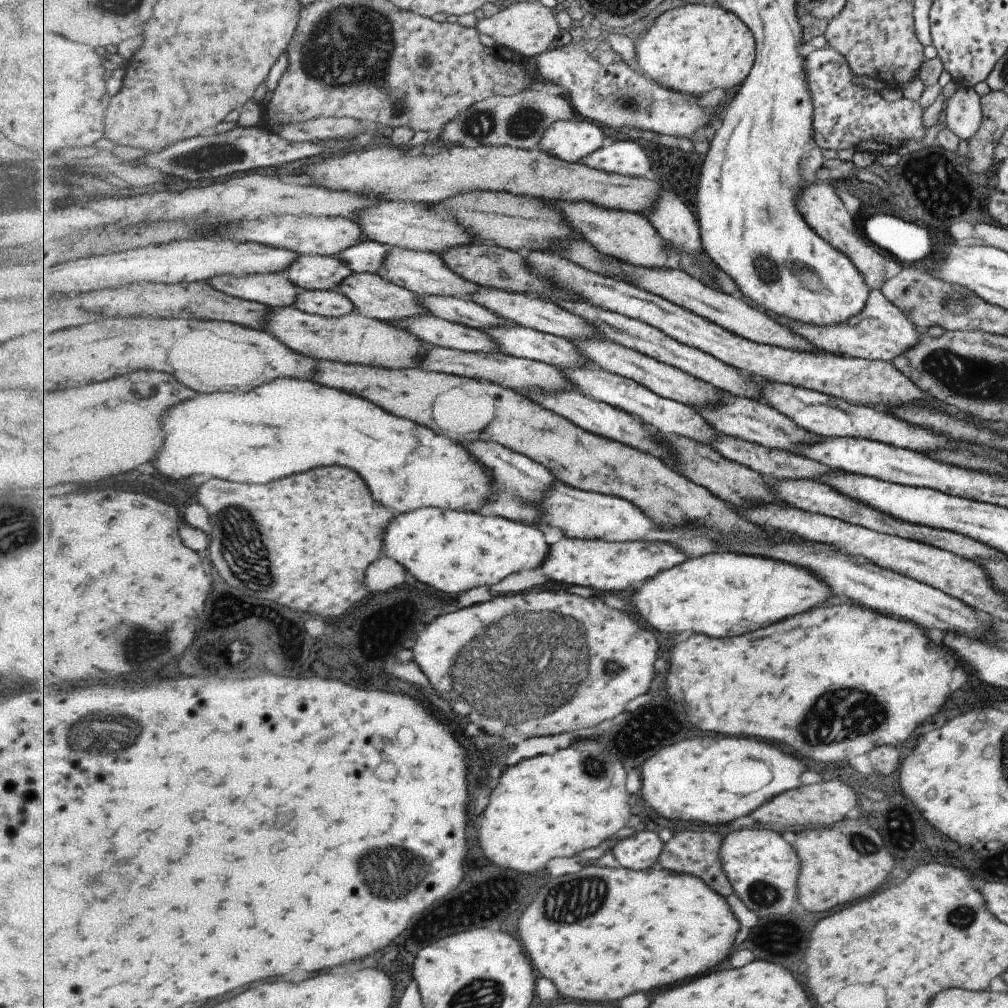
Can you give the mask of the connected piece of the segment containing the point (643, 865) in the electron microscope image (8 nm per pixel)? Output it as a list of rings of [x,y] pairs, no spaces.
[[[647,830],[621,839],[613,852],[625,868],[640,871],[656,867],[664,850],[665,844],[657,832]]]

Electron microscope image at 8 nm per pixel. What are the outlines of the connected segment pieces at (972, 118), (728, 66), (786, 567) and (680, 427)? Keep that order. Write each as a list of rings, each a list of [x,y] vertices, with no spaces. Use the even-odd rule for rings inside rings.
[[[957,84],[954,93],[944,103],[945,126],[959,139],[969,140],[982,121],[980,97],[973,87]]]
[[[687,3],[668,10],[635,41],[639,69],[662,87],[687,96],[699,96],[715,88],[727,92],[737,90],[756,63],[753,32],[740,16],[721,5]]]
[[[713,552],[689,558],[685,564],[661,572],[634,589],[632,598],[640,615],[659,632],[695,632],[731,638],[765,628],[777,620],[813,606],[826,606],[832,586],[797,564],[767,556]]]
[[[594,364],[565,370],[565,374],[573,382],[577,392],[593,397],[593,400],[600,400],[631,413],[646,425],[661,432],[661,434],[683,436],[683,438],[689,438],[689,440],[708,445],[711,444],[711,440],[717,440],[719,430],[713,428],[713,424],[709,424],[705,420],[705,416],[701,416],[701,411],[688,404],[659,396],[656,392],[645,388],[645,385],[639,384],[636,380],[619,376],[617,373],[609,372],[608,369]]]

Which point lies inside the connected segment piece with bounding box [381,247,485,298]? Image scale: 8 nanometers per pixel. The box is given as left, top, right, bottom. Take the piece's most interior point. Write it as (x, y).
(425, 273)

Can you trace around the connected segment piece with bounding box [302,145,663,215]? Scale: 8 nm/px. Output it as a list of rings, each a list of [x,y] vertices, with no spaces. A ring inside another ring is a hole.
[[[455,145],[449,150],[446,146],[440,153],[434,155],[411,156],[406,148],[389,147],[371,148],[362,152],[327,157],[323,162],[310,164],[302,169],[302,174],[309,176],[317,186],[333,188],[333,190],[347,190],[365,196],[376,197],[378,200],[425,202],[438,205],[449,197],[471,191],[505,191],[516,195],[529,195],[547,200],[563,200],[563,202],[577,202],[577,200],[593,200],[593,204],[601,204],[605,208],[617,208],[623,212],[637,212],[647,214],[655,202],[661,198],[663,186],[655,180],[641,177],[628,177],[609,174],[600,170],[593,170],[581,163],[570,163],[561,157],[543,152],[541,149],[525,150],[509,146],[483,146],[465,148]]]

